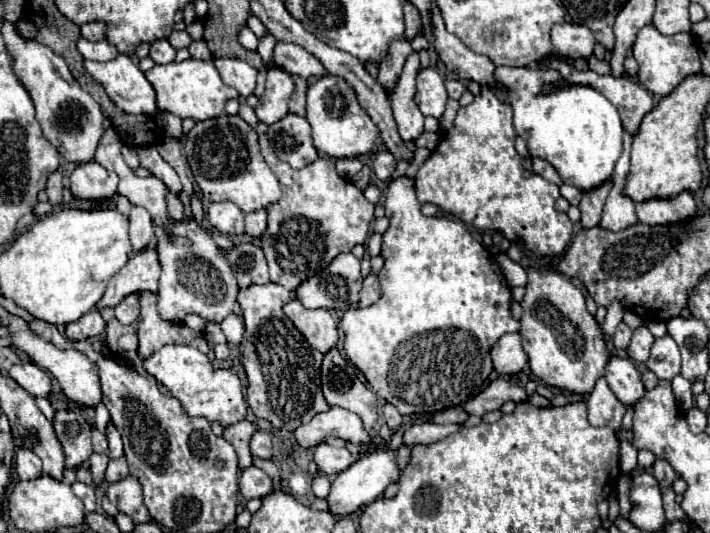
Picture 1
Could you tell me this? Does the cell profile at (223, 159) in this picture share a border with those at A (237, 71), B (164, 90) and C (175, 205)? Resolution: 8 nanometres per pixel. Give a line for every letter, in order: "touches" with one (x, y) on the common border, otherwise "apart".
A: apart
B: touches (210, 118)
C: apart

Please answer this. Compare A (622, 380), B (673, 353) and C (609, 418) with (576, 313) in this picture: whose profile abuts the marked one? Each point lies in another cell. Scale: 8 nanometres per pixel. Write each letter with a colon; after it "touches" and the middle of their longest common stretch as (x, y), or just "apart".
A: touches (605, 364)
B: apart
C: touches (594, 384)

